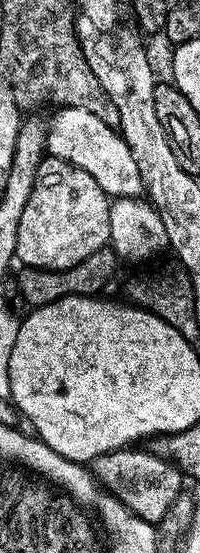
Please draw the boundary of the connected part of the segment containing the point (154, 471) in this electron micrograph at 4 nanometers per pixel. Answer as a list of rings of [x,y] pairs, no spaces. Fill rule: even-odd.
[[[141,447],[116,449],[99,455],[91,462],[91,472],[104,488],[115,494],[135,516],[142,517],[145,521],[162,521],[183,495],[181,470],[173,462],[164,461],[162,457]]]

